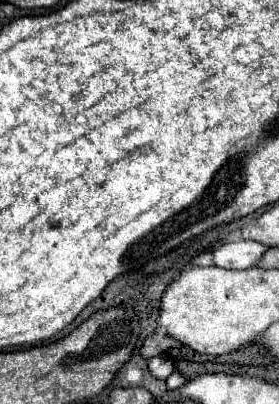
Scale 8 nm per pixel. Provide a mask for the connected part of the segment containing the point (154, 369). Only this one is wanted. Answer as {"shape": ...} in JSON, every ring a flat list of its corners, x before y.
{"shape":[[156,356,156,358,150,358,148,360,148,370,154,378,160,378,160,380,166,380,168,374,174,370,172,368,172,360,168,356]]}

